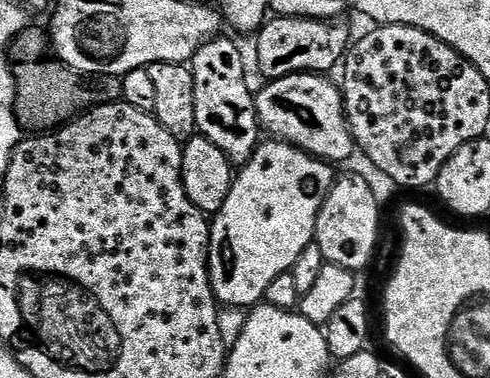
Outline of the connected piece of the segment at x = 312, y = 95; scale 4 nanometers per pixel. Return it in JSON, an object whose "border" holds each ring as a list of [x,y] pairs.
{"border":[[[289,74],[283,78],[275,78],[265,83],[266,87],[257,91],[254,106],[258,110],[258,125],[266,130],[271,139],[279,142],[289,142],[291,146],[300,148],[313,158],[320,158],[323,162],[339,164],[346,162],[356,154],[354,134],[350,130],[350,122],[346,119],[346,101],[342,98],[342,91],[337,85],[330,83],[329,77],[321,74]]]}

